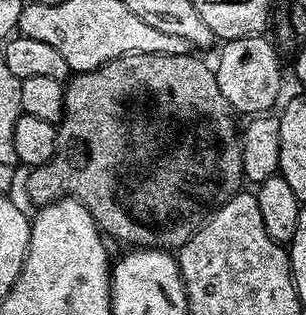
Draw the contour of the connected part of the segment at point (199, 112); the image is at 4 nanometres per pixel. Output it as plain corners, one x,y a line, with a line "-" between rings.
128,53
122,57
111,59
97,69
76,74
65,85
65,110
57,125
57,150
52,159
38,169
29,169
25,177
25,193
33,207
50,205
52,201
66,195
73,197
95,219
102,234
122,241
125,247
144,247
147,249
180,250
205,223
206,217
223,204
227,198
238,192
243,185
241,171
241,139
239,125
236,125
235,114
229,108
227,99
223,99
223,91
219,91
217,74
209,69
199,58
184,53
183,55
163,55
162,53

